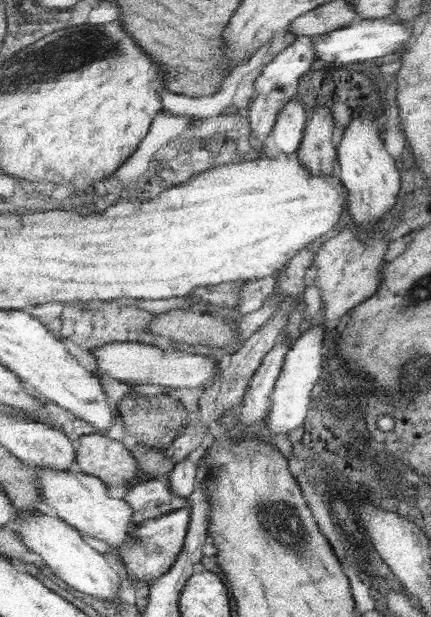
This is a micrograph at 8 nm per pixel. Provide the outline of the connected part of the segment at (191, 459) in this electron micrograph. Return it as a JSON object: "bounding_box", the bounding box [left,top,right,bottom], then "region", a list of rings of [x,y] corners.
{"bounding_box":[167,446,207,498],"region":[[[207,446],[195,449],[189,457],[175,465],[175,469],[167,476],[169,485],[173,493],[185,498],[189,498],[197,488],[197,476],[199,476],[199,466],[203,458],[207,455]]]}

